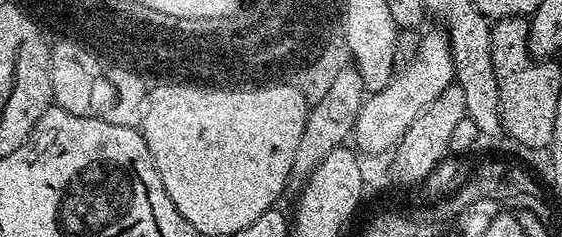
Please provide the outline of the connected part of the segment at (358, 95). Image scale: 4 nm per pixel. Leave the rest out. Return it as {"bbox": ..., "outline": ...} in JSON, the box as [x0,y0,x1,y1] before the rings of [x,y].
{"bbox":[287,69,365,190],"outline":[[[358,69],[342,72],[335,81],[334,88],[327,93],[327,99],[310,105],[305,122],[305,130],[301,134],[301,146],[297,146],[297,154],[293,157],[293,170],[287,179],[287,187],[291,190],[302,189],[311,172],[335,148],[344,147],[343,139],[350,137],[359,117],[359,111],[365,99],[363,79]]]}

